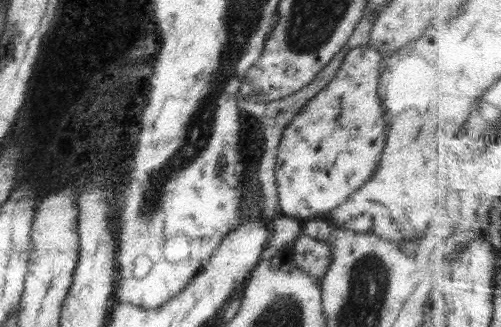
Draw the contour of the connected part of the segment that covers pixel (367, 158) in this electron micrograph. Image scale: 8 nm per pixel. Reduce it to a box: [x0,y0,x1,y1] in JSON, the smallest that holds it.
[274,46,386,218]

